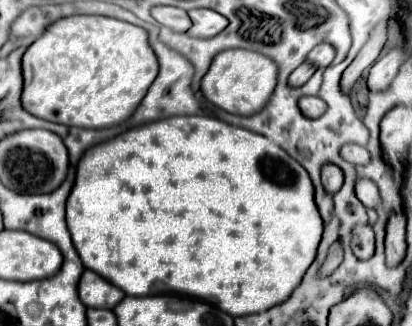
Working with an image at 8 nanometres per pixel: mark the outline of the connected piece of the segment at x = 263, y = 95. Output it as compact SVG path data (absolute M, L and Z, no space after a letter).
M228 49L214 57L200 85L202 85L204 97L216 107L236 115L252 115L252 113L258 113L268 101L268 97L272 95L276 87L276 75L278 75L276 63L264 57L262 53L256 53L250 49Z

